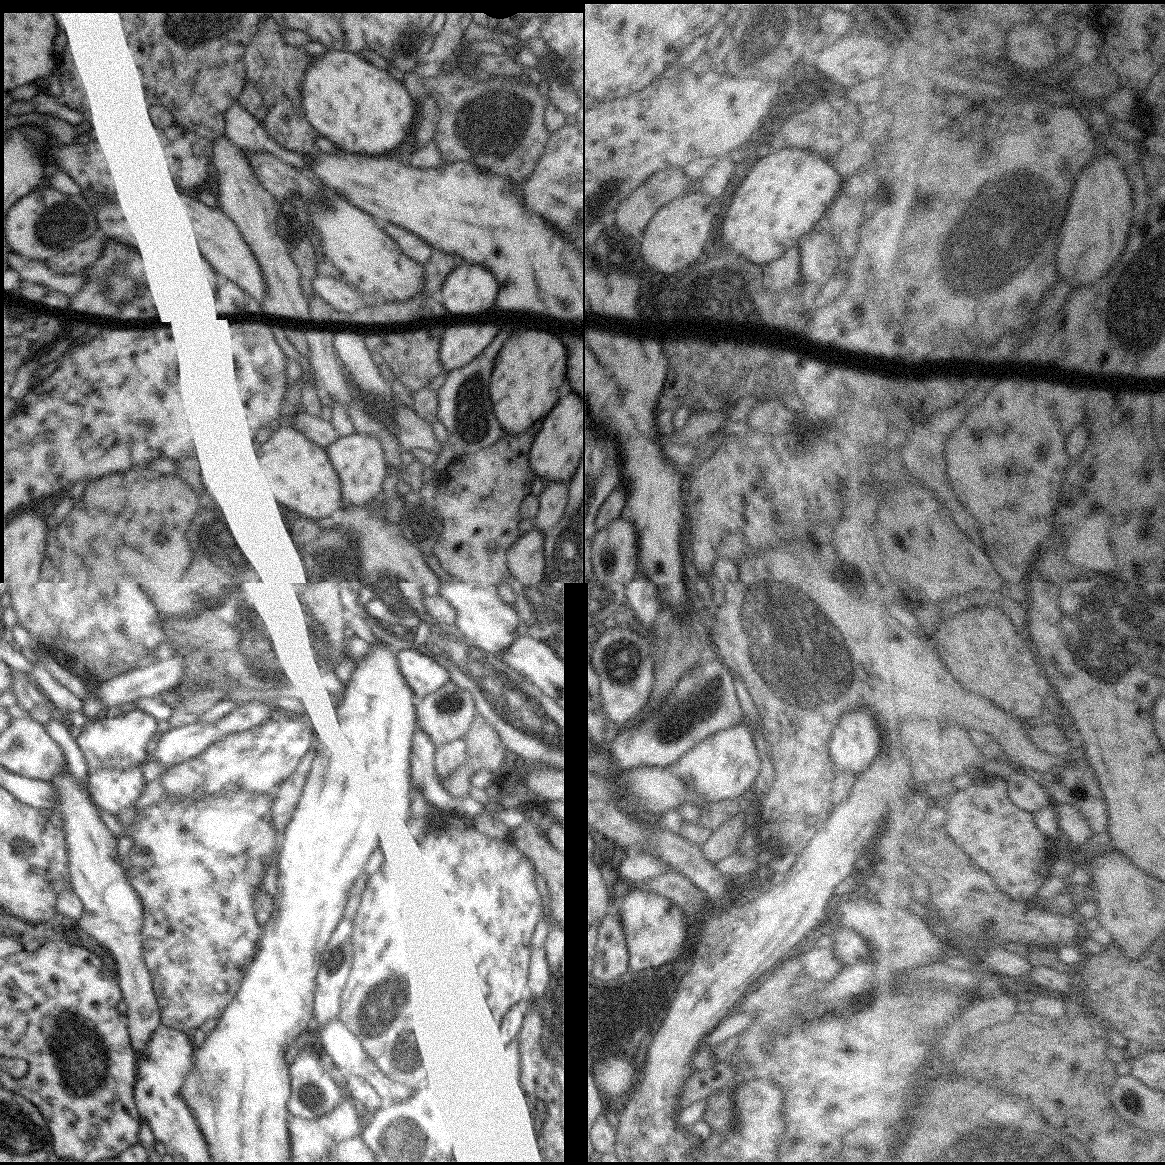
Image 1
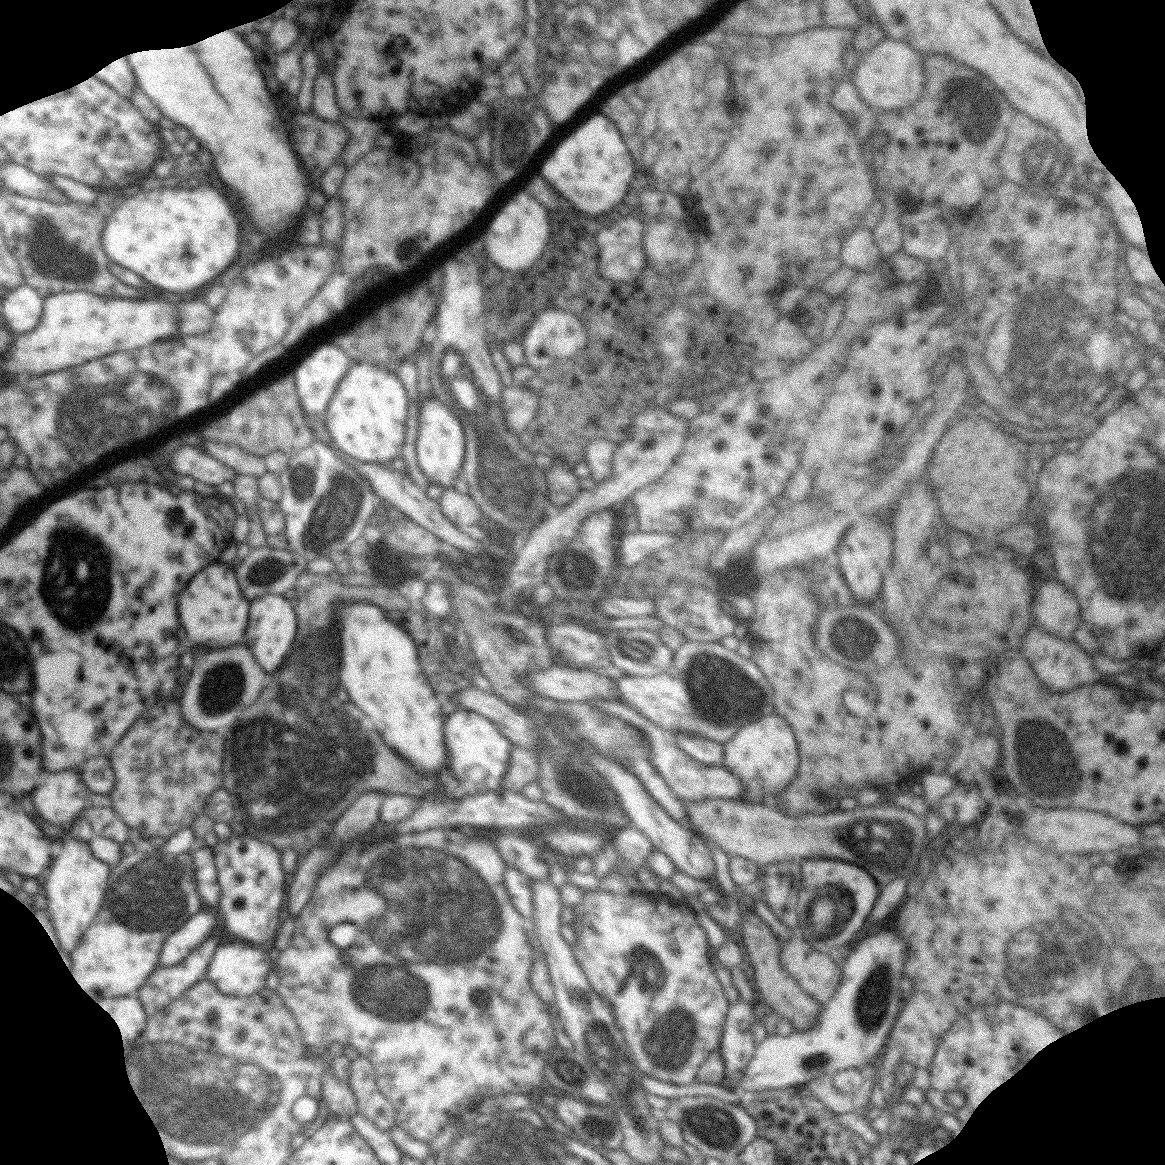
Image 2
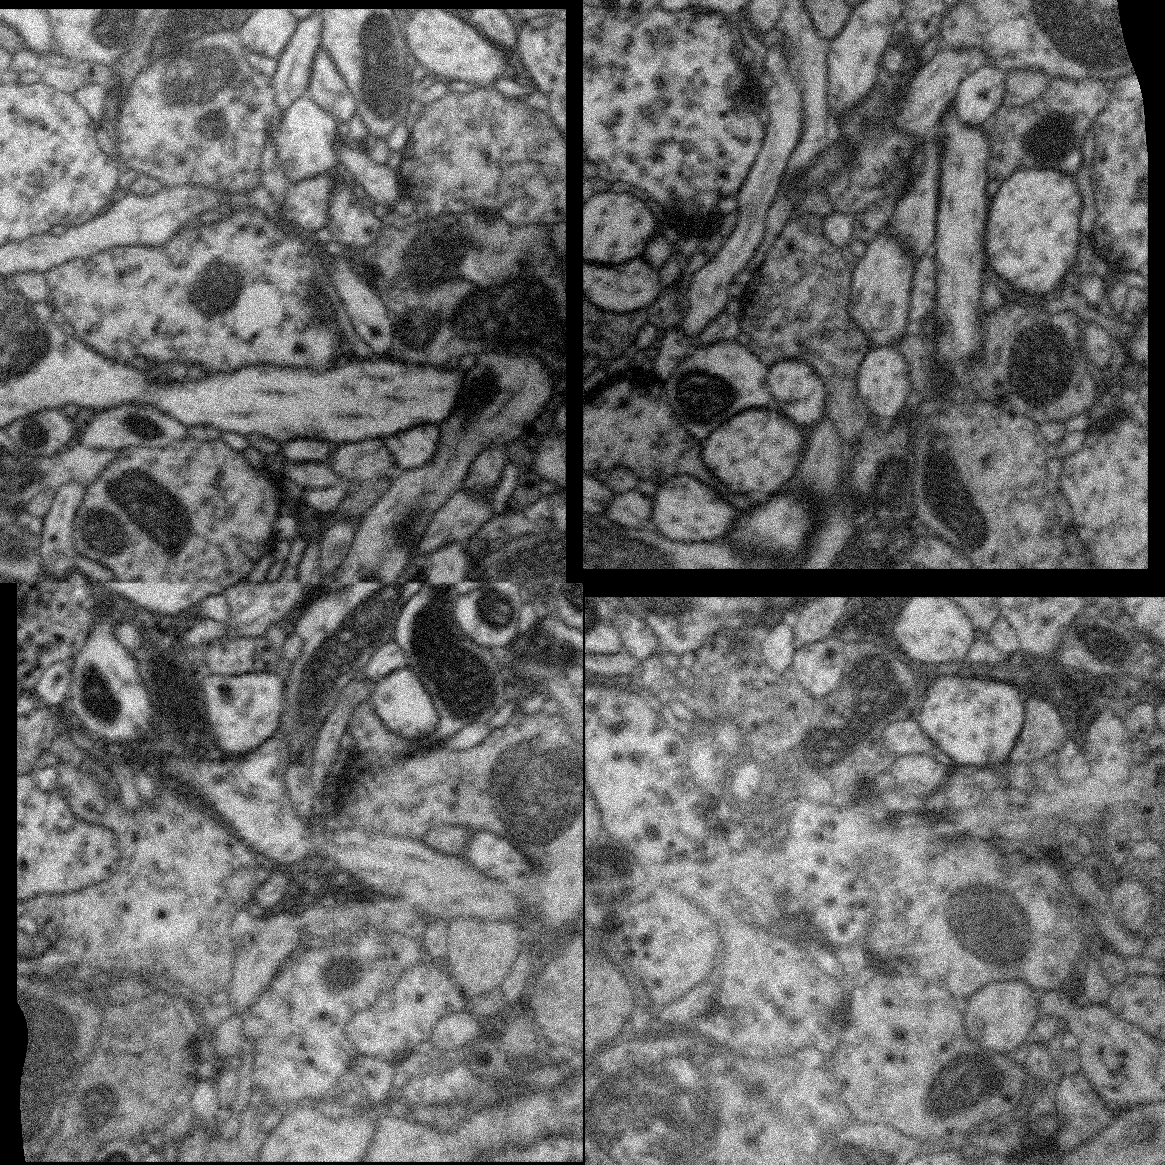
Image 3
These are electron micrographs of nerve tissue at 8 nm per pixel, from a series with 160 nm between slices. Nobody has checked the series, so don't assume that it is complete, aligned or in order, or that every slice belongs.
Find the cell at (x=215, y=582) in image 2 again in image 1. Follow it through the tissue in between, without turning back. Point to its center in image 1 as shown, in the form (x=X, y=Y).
(x=295, y=470)

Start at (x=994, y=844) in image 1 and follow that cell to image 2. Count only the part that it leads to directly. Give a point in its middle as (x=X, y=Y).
(x=1063, y=665)

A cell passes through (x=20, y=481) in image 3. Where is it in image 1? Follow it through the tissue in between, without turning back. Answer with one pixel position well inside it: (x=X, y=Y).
(x=310, y=1141)

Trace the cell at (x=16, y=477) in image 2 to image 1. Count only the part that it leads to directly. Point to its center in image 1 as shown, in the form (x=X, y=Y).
(x=74, y=260)

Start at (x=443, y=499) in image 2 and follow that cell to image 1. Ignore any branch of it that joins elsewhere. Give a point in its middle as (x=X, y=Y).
(x=553, y=498)

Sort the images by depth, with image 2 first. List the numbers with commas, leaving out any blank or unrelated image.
2, 3, 1

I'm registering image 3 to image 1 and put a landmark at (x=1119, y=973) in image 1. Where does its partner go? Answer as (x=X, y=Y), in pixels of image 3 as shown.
(x=255, y=1132)

